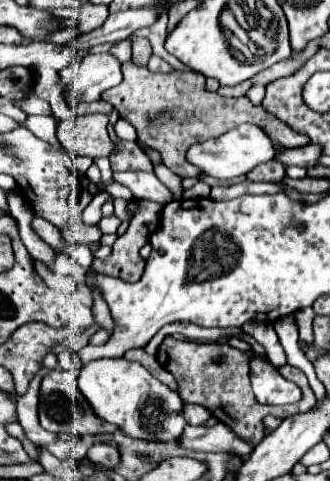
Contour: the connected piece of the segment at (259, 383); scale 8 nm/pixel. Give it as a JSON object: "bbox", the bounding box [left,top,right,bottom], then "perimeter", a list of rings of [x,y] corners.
{"bbox":[250,358,300,404],"perimeter":[[[260,358],[250,362],[250,380],[260,404],[294,404],[300,400],[300,388],[294,382],[284,380],[272,364]]]}

